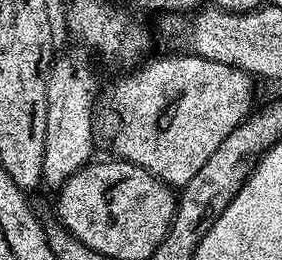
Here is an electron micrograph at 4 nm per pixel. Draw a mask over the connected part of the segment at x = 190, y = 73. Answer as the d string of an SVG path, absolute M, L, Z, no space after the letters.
M164 55L148 63L137 75L120 79L108 92L103 92L94 115L94 123L104 134L104 139L117 151L121 160L146 169L154 177L173 189L184 187L210 161L214 149L230 137L230 133L248 118L253 110L253 76L248 72L222 65L222 61L210 61L201 55Z

